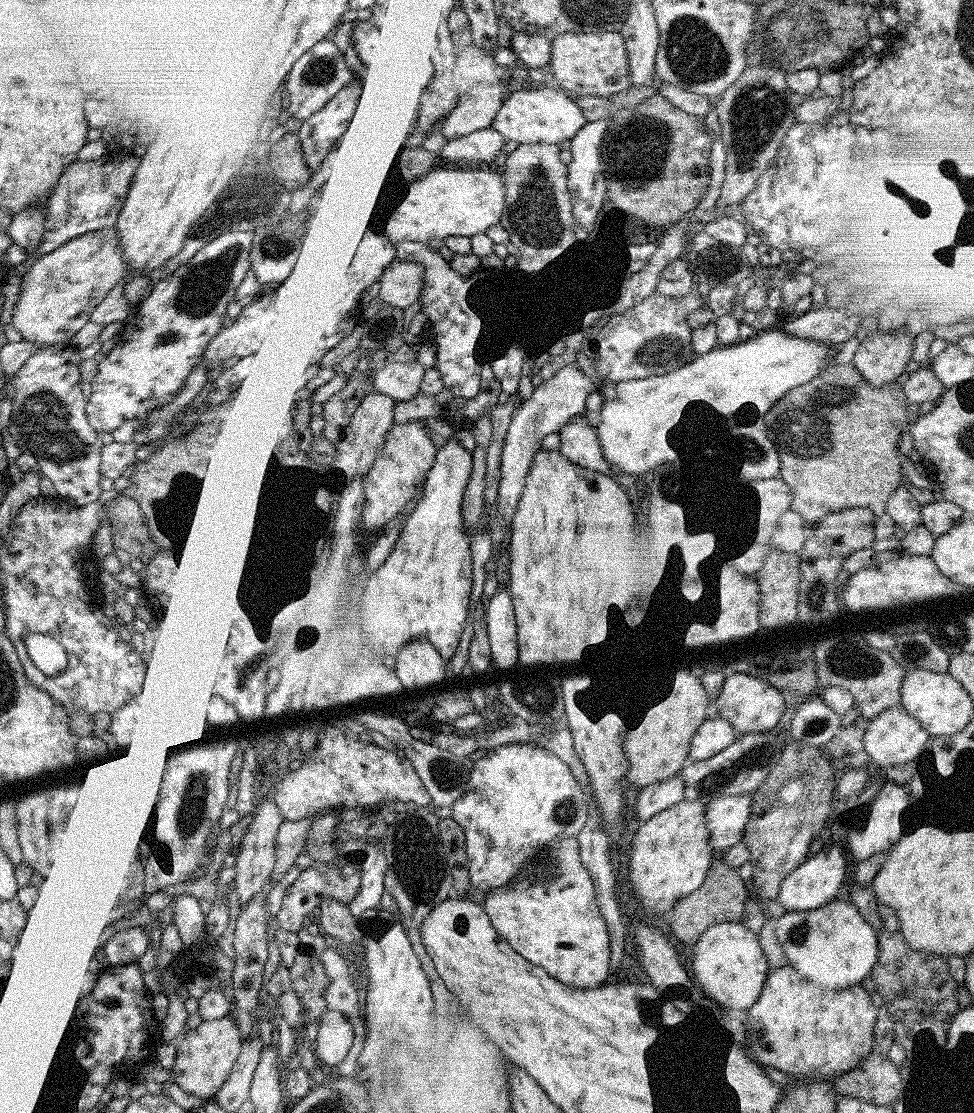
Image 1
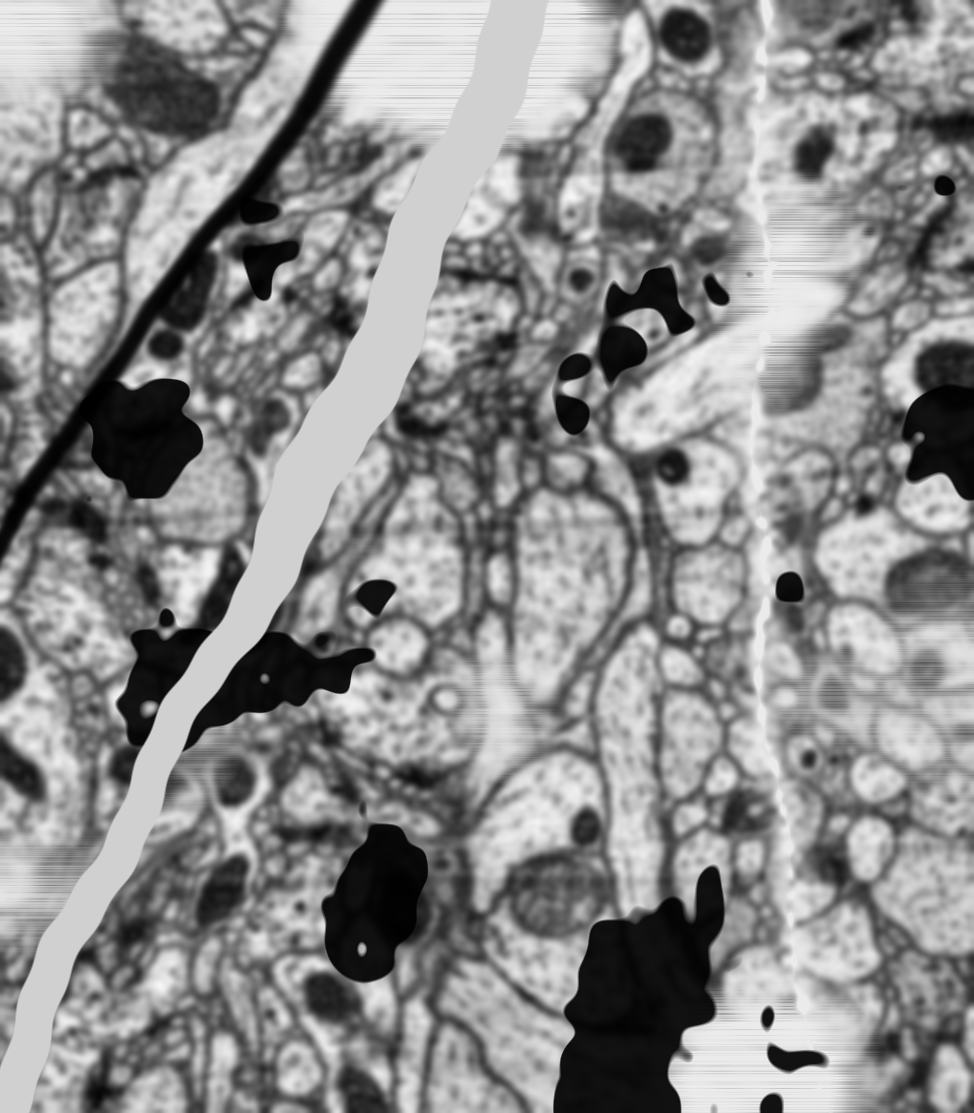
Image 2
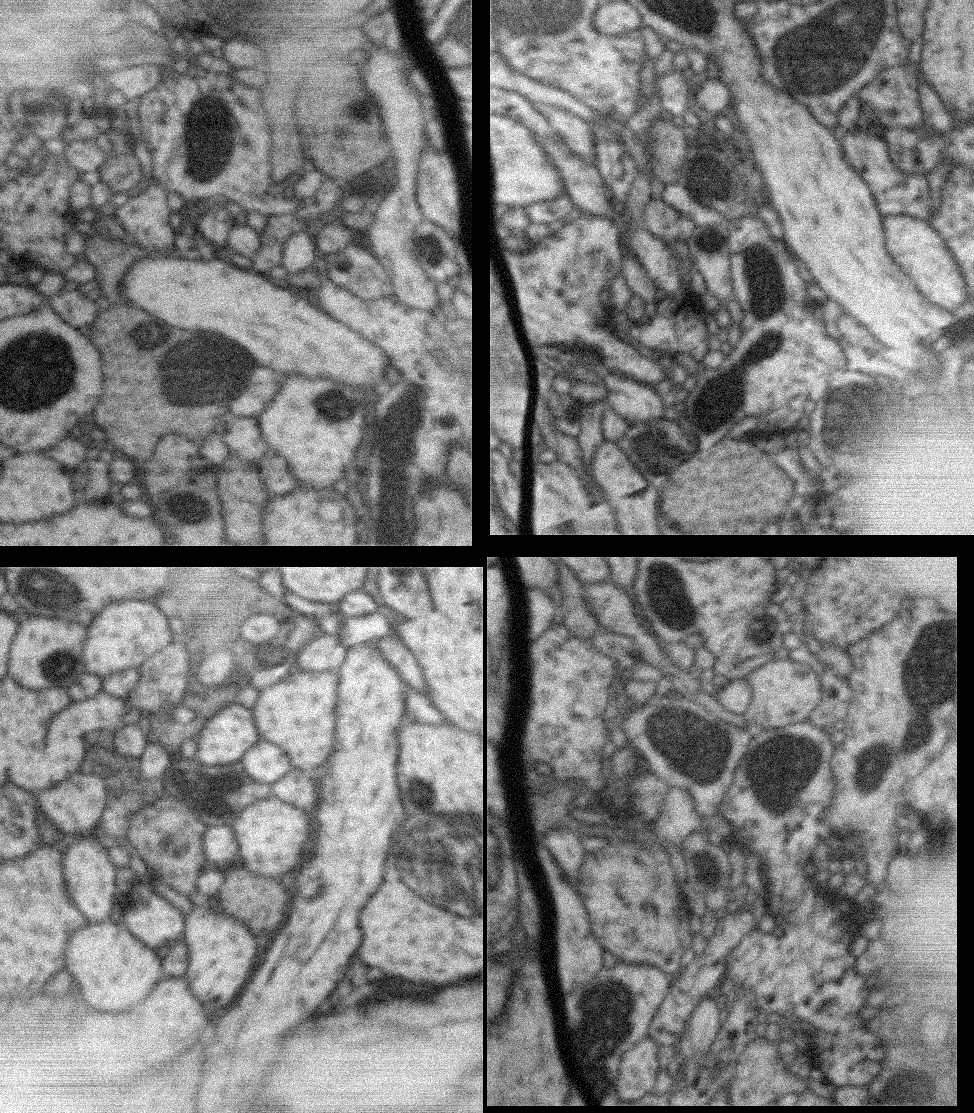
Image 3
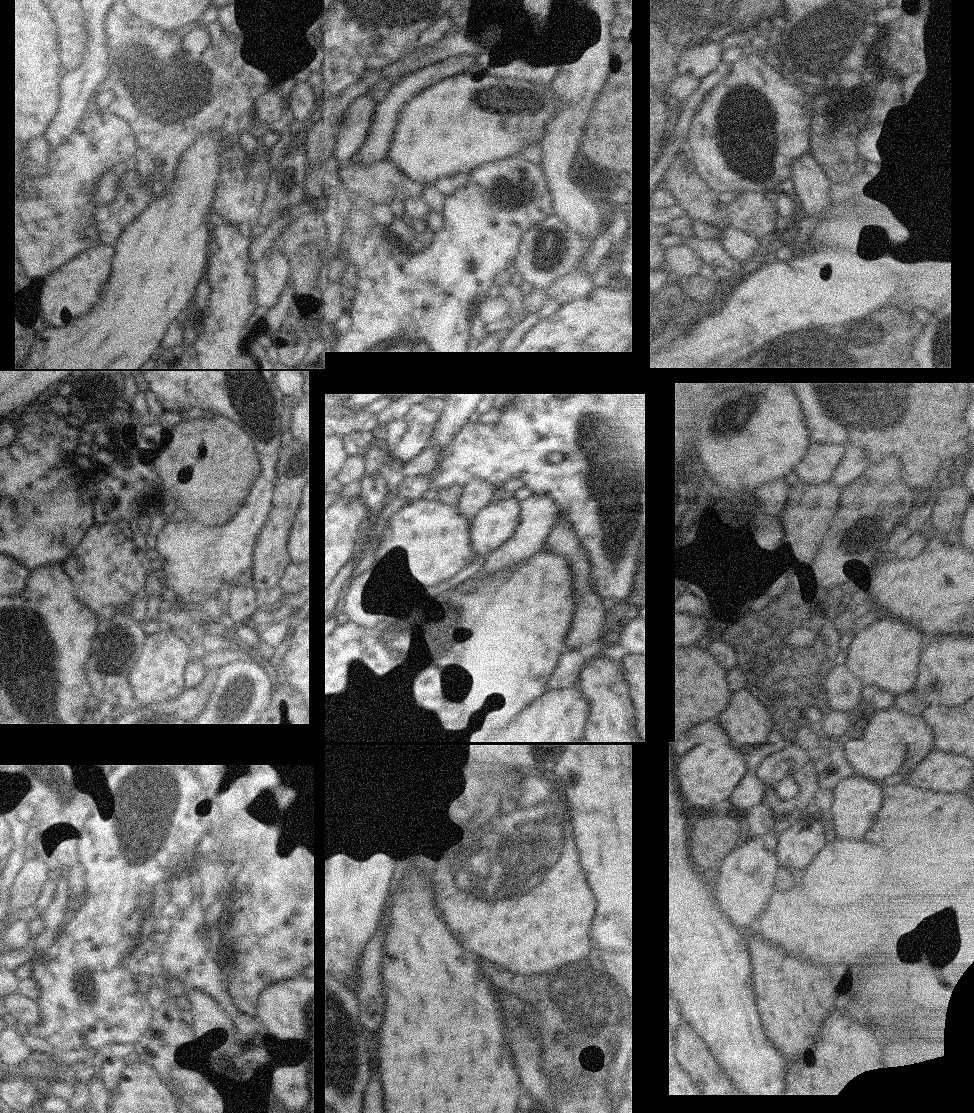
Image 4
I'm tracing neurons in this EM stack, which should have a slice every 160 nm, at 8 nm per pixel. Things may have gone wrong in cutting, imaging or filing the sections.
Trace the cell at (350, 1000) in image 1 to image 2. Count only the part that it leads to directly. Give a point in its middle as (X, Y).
(278, 1025)

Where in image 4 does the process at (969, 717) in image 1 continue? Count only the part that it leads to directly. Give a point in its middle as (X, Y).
(893, 736)

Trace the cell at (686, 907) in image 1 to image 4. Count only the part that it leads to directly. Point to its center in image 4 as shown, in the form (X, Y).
(714, 838)

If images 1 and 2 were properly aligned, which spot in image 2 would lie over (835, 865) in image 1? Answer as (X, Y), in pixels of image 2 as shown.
(830, 887)

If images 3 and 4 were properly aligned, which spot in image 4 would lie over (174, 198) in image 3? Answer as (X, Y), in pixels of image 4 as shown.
(793, 198)

